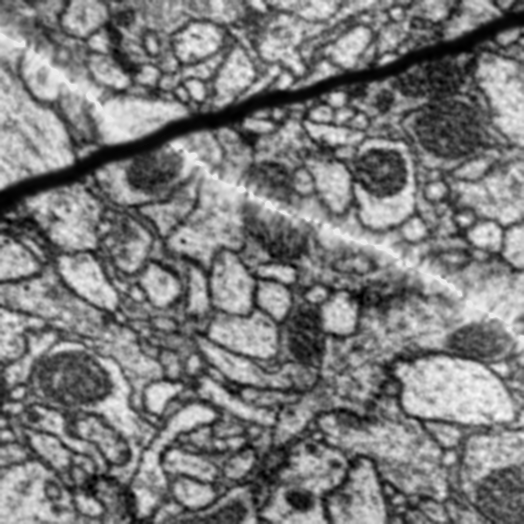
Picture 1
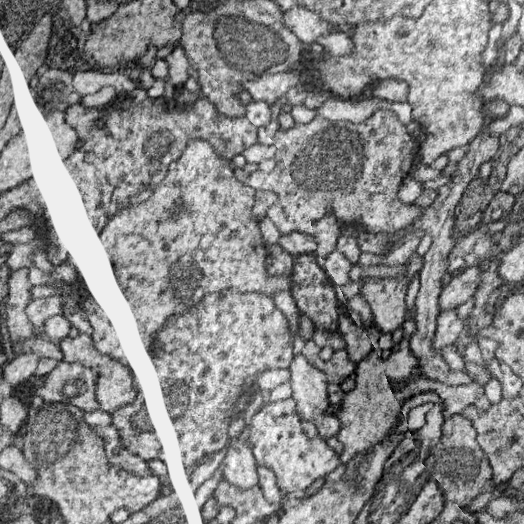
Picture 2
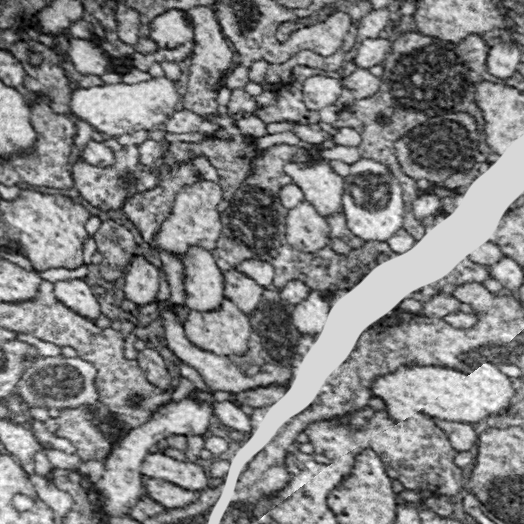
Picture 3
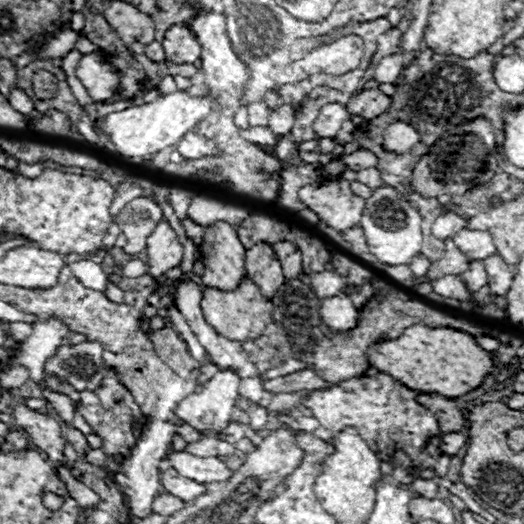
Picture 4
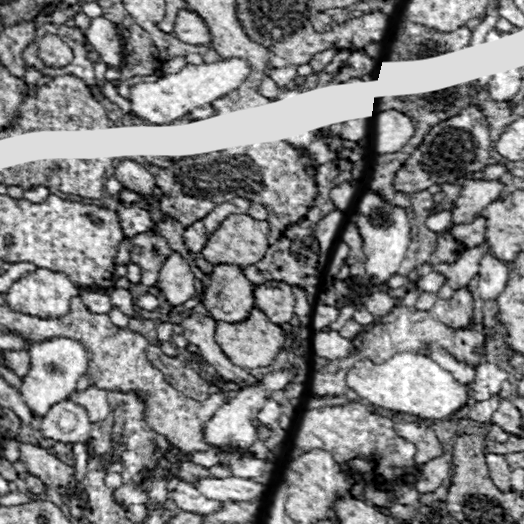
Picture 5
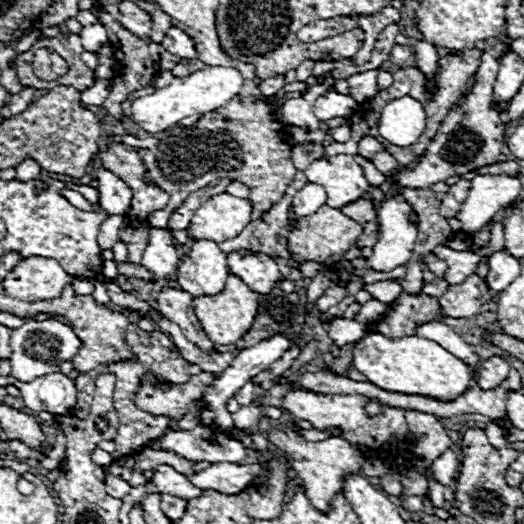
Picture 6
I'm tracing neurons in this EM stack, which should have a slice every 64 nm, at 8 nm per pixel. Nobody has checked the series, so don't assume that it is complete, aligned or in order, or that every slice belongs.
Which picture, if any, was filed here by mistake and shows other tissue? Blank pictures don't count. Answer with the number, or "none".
2

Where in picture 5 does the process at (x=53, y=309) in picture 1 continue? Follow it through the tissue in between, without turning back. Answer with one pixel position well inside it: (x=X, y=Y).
(x=118, y=357)

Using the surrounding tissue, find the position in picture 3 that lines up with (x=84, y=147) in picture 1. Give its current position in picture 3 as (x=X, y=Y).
(x=48, y=121)

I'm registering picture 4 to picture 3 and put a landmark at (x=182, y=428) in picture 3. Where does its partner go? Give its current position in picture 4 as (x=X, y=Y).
(x=198, y=419)

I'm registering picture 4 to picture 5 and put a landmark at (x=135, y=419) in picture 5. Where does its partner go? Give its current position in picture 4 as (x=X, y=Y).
(x=122, y=388)

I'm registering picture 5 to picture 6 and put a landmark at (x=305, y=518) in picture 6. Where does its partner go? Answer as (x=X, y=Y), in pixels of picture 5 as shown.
(x=283, y=523)

